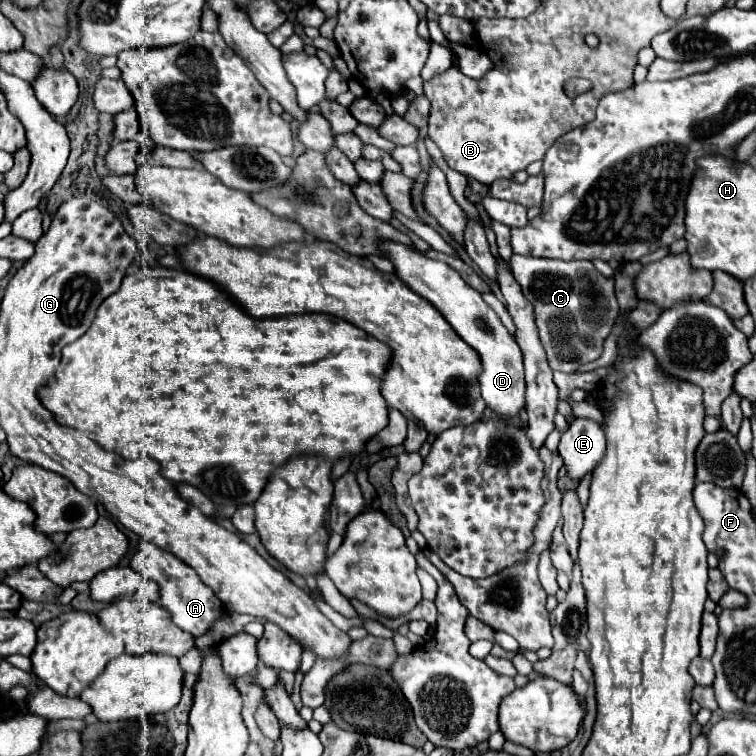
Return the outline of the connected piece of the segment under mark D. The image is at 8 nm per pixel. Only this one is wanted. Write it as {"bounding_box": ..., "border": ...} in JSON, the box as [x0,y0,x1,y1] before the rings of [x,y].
{"bounding_box":[381,241,525,415],"border":[[[383,241],[381,251],[393,261],[397,269],[397,277],[405,281],[415,293],[425,297],[431,305],[439,309],[439,313],[449,321],[455,333],[477,351],[481,361],[481,373],[477,375],[481,397],[487,407],[501,415],[517,415],[525,407],[525,379],[523,379],[523,355],[513,335],[501,323],[497,313],[481,299],[481,293],[467,287],[459,273],[447,267],[443,261],[427,259],[417,249],[409,249],[407,245],[395,241]]]}

